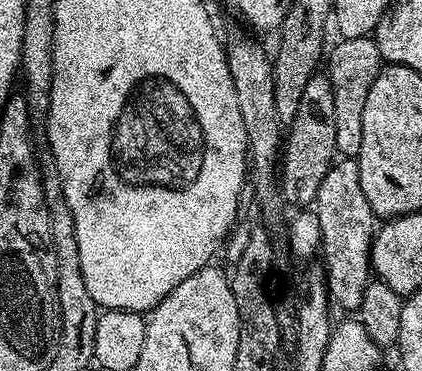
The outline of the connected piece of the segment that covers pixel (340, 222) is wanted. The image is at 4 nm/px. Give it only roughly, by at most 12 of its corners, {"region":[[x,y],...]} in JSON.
{"region":[[355,158],[317,190],[327,294],[357,310],[377,217]]}

